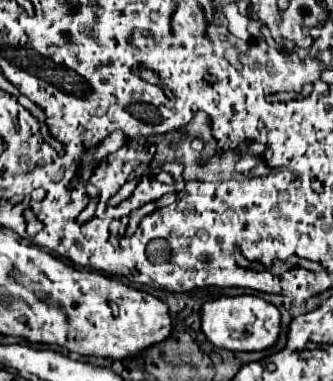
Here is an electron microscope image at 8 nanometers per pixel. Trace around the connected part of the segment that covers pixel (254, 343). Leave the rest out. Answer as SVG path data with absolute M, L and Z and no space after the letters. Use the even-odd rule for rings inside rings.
M222 295L222 297L210 299L202 305L200 323L202 323L202 333L206 335L206 339L212 345L220 347L220 349L228 349L228 351L236 351L236 349L238 351L262 351L266 347L272 347L278 339L280 311L272 303L264 301L259 296L246 295L246 303L242 305L242 295L236 295L236 297ZM230 305L236 307L236 309L230 309ZM246 309L248 309L248 321L246 321ZM230 337L234 337L234 345L230 345Z

